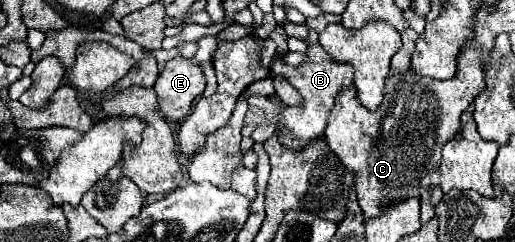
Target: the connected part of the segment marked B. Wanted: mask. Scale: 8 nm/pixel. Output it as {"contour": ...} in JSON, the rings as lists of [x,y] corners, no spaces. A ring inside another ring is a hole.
{"contour":[[[309,45],[307,47],[307,61],[299,67],[284,67],[284,63],[277,58],[277,75],[283,75],[303,95],[303,105],[299,107],[285,107],[279,111],[279,105],[265,97],[249,97],[249,107],[259,107],[263,111],[263,125],[275,123],[275,135],[281,145],[285,145],[291,151],[301,151],[311,141],[321,139],[325,133],[325,127],[329,123],[329,113],[335,105],[335,97],[343,89],[353,87],[353,67],[347,63],[333,63],[321,45]]]}

